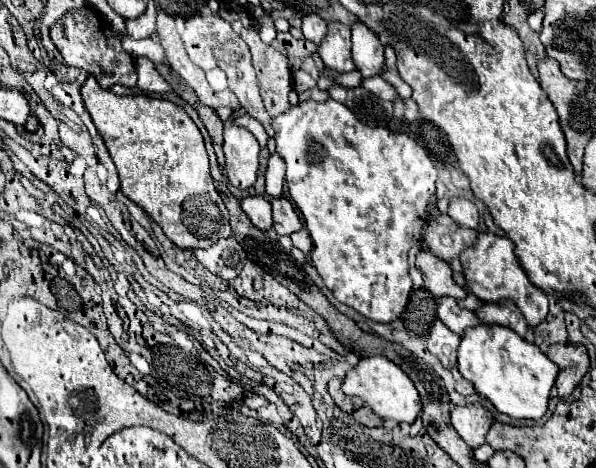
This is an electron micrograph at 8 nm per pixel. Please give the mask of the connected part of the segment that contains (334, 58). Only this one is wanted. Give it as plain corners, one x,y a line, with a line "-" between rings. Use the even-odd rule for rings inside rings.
327,21
331,23
331,29
323,37
323,41
317,47
319,57
323,59
325,67
339,71
339,73
349,73
355,71
355,63
351,57
351,31
347,25
339,21

